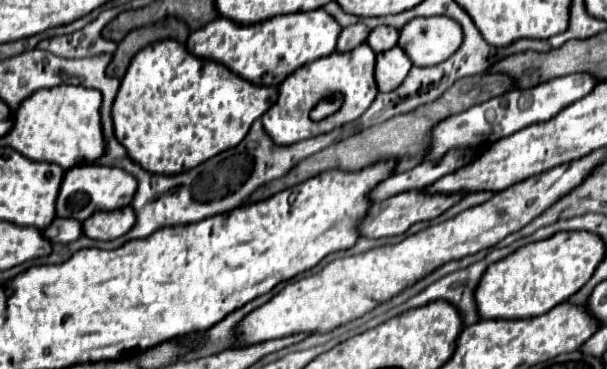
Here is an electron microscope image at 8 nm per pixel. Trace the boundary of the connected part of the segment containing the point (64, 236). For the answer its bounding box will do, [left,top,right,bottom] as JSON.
[43,218,81,244]

